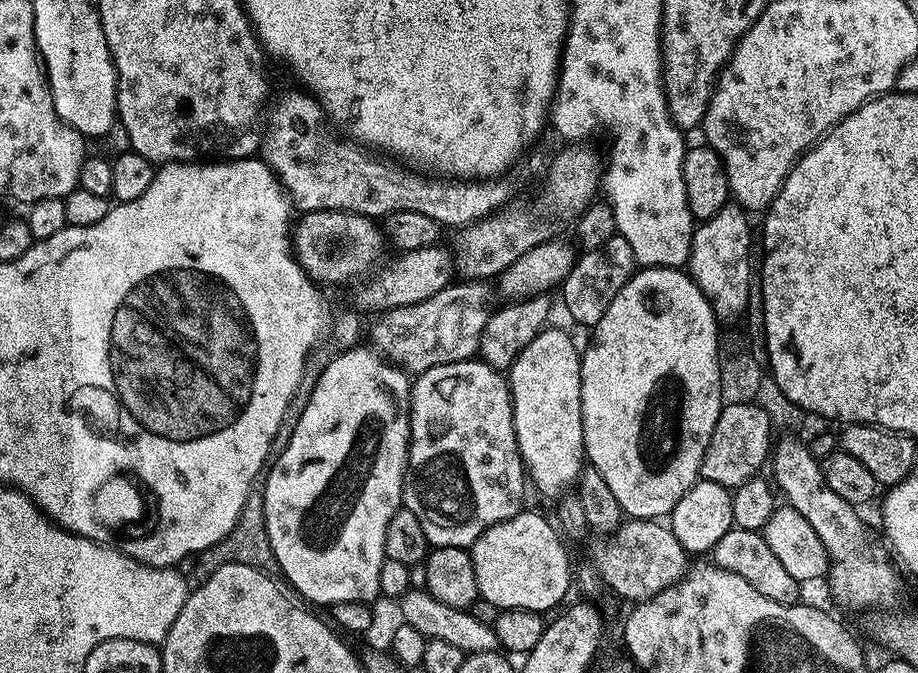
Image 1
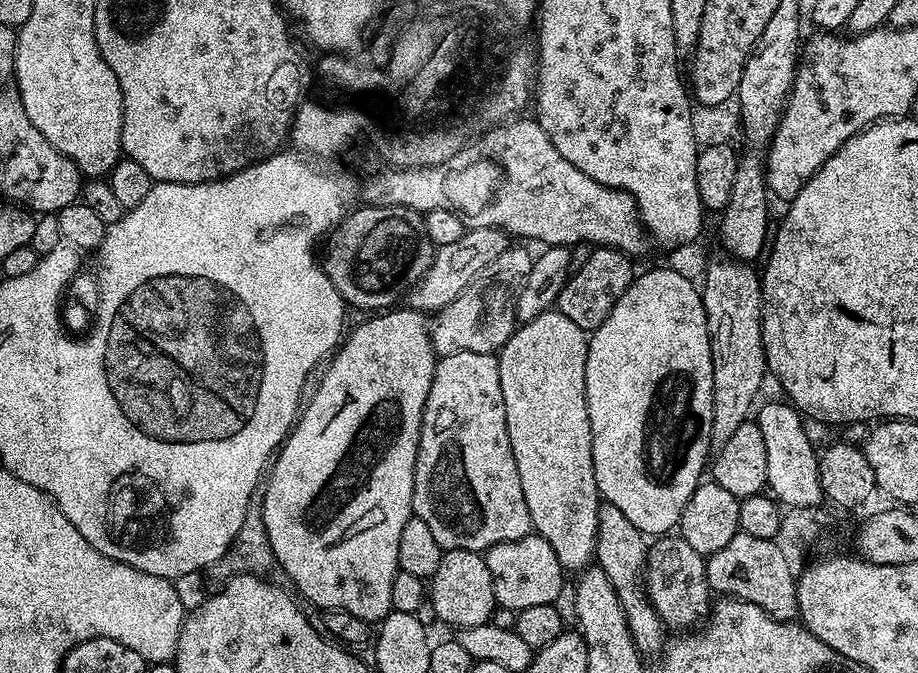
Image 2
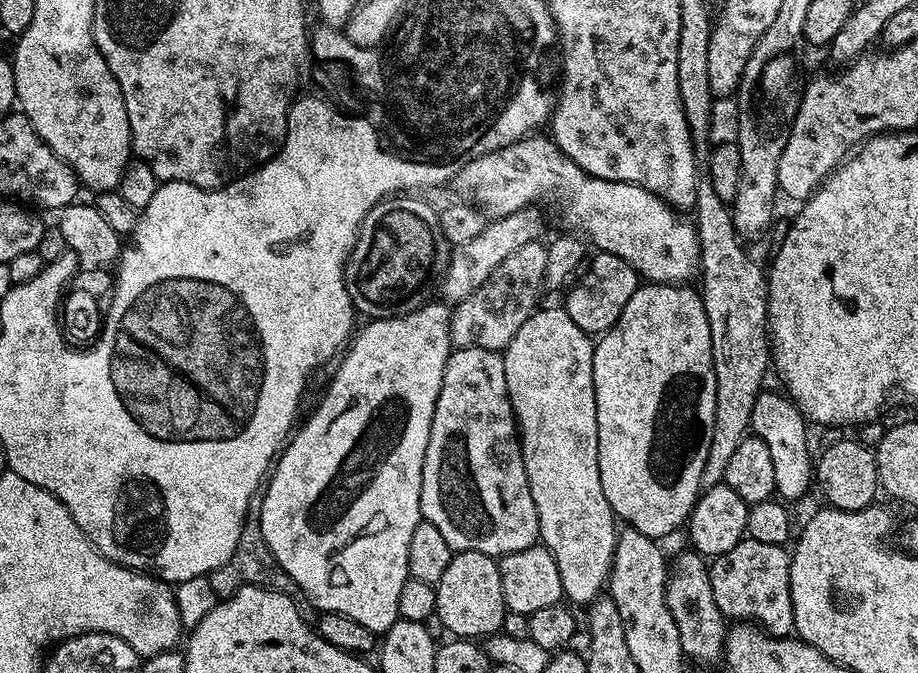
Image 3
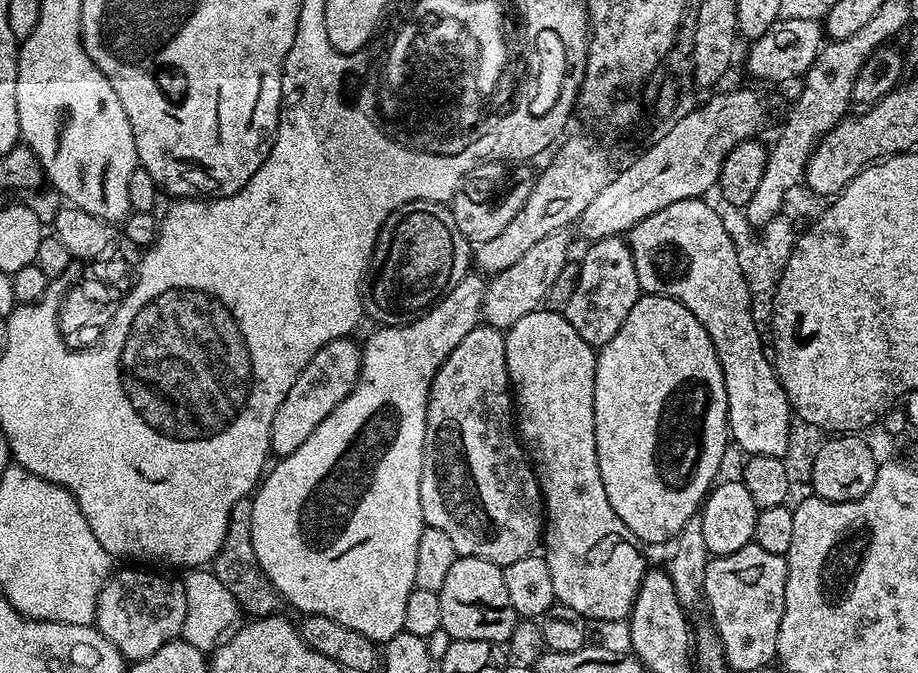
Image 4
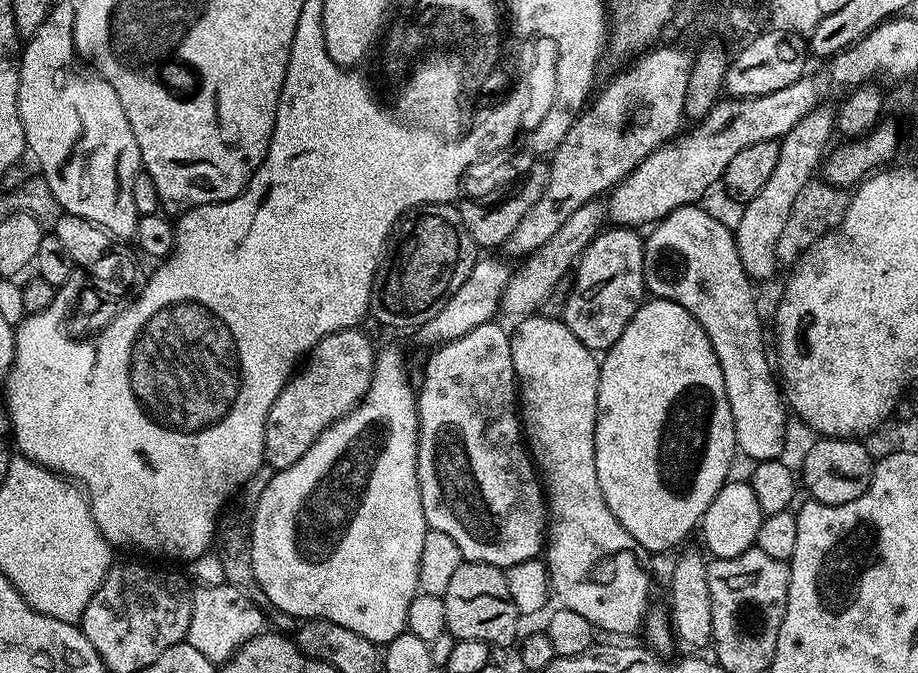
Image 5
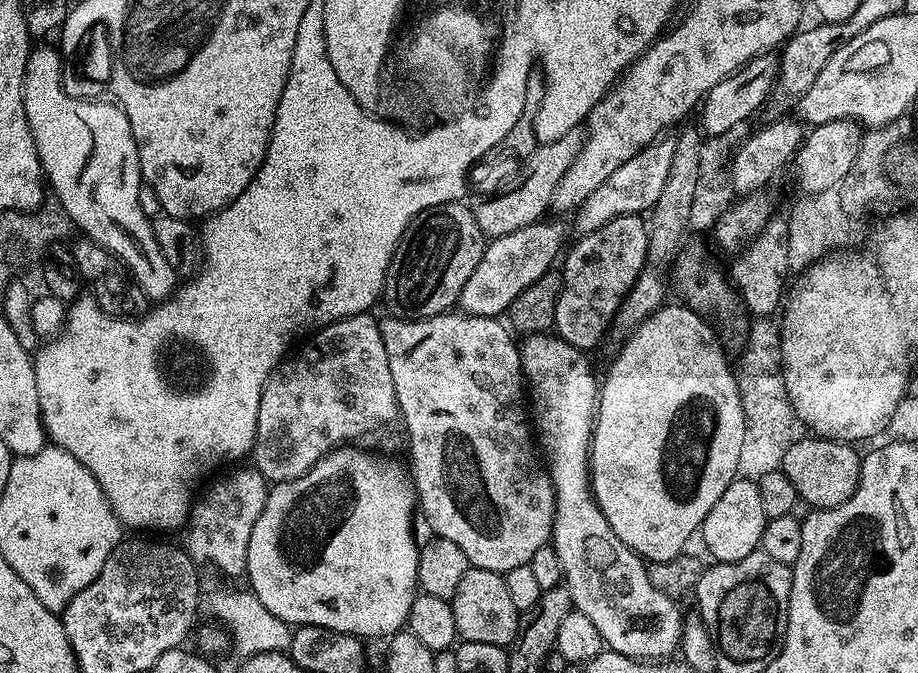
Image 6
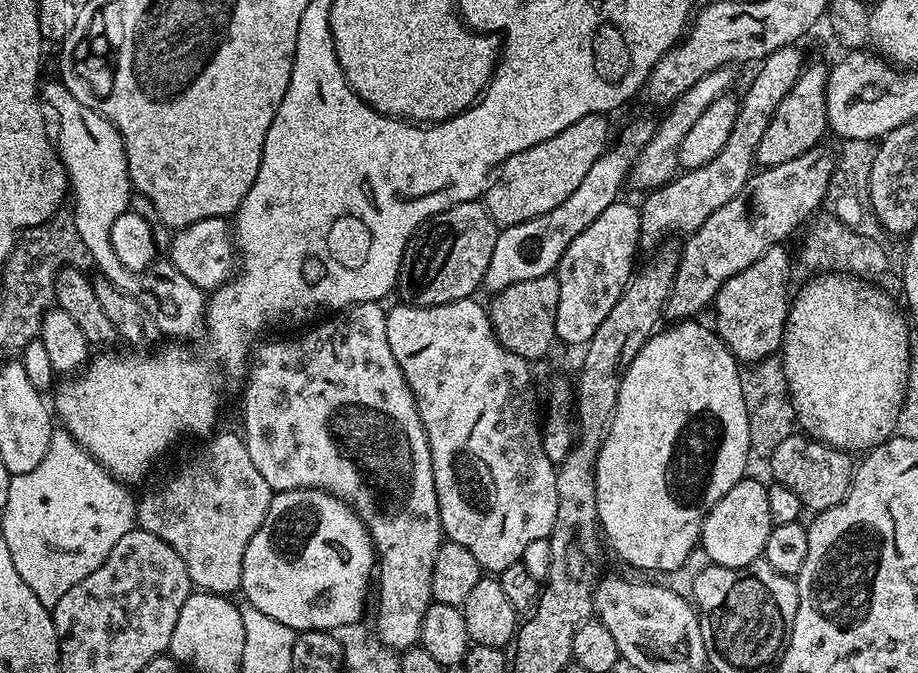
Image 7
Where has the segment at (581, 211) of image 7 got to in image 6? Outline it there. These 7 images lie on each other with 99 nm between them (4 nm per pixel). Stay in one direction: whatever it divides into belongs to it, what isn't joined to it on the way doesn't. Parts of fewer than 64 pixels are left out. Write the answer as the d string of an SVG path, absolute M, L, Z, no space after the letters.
M545 219L539 224L522 226L522 230L514 230L514 234L491 237L484 245L482 262L474 266L474 274L462 286L462 294L458 301L459 311L470 316L499 317L507 313L509 306L542 274L546 274L553 267L552 264L561 255L564 244L564 228L556 220Z

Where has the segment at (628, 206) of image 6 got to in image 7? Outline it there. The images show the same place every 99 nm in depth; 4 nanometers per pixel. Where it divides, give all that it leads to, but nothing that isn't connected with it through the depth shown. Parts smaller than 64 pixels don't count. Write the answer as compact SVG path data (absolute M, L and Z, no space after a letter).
M731 67L719 68L706 74L706 78L698 78L690 90L683 92L667 109L668 112L656 126L656 133L646 142L646 146L638 154L638 158L632 164L630 173L630 184L636 188L641 188L641 193L647 194L653 188L661 188L664 184L669 184L671 180L676 179L678 169L680 168L680 147L682 138L686 138L686 133L702 118L702 113L706 111L706 106L718 98L729 95L732 89L732 72Z

